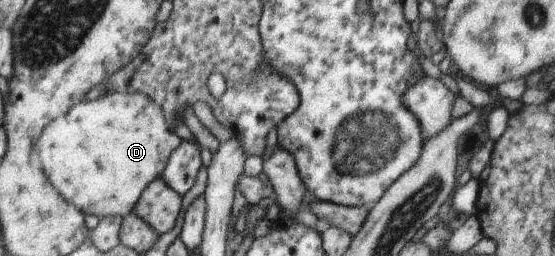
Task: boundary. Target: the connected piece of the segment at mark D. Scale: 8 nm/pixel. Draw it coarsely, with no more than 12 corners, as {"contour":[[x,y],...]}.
{"contour":[[145,93],[75,105],[41,137],[78,210],[133,212],[181,140]]}

